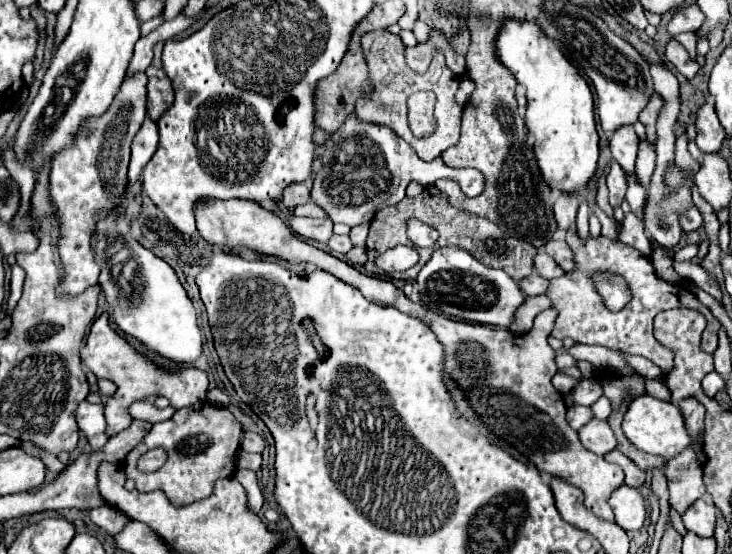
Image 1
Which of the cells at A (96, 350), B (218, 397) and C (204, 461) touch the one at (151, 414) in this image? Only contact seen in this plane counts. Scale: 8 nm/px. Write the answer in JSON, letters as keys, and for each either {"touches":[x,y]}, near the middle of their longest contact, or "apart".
{"A":{"touches":[131,404]},"B":"apart","C":{"touches":[165,419]}}

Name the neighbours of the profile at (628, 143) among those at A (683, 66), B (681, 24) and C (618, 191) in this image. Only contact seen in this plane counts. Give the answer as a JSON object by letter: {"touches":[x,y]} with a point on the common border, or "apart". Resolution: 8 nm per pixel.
{"A":"apart","B":"apart","C":{"touches":[620,165]}}

